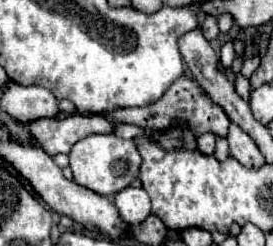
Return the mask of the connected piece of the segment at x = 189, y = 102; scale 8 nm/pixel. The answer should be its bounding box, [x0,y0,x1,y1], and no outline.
[104,76,228,136]

